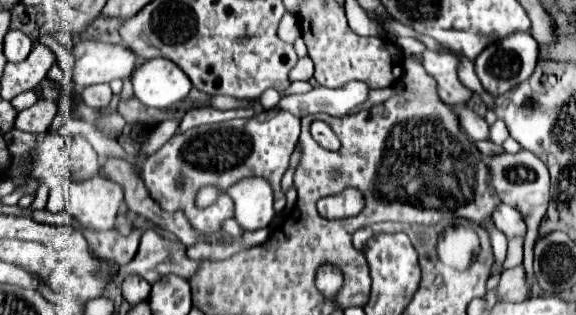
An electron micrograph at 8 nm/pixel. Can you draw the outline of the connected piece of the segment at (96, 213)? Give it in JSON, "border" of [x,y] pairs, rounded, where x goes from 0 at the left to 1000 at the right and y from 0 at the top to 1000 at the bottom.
{"border":[[[155,565],[130,578],[116,622],[116,660],[144,724],[182,730],[196,724],[203,673],[214,648],[214,597],[182,565]]]}

